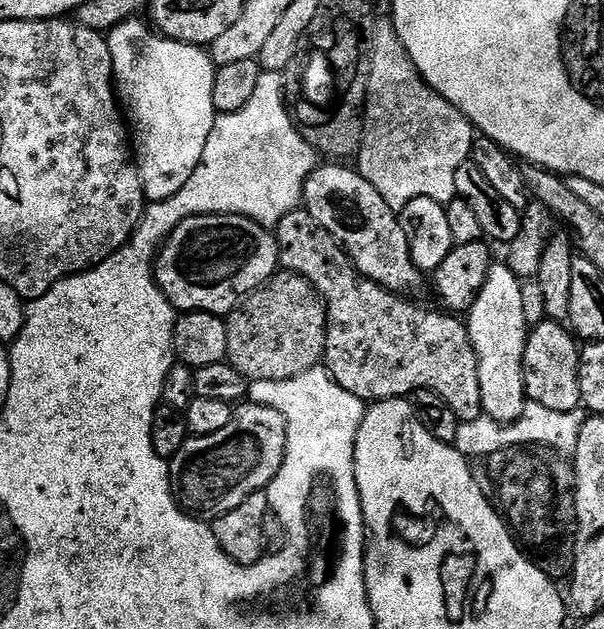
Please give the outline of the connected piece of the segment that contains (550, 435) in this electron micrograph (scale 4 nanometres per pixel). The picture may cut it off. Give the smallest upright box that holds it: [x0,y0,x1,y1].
[453,402,586,458]

